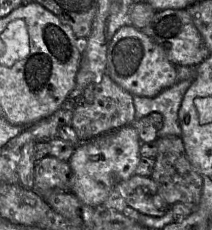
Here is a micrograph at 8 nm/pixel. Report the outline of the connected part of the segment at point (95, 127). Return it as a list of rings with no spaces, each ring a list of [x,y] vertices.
[[[106,73],[99,83],[88,85],[84,91],[82,102],[74,108],[70,126],[77,133],[80,142],[87,142],[132,125],[135,120],[133,95],[116,84]]]

